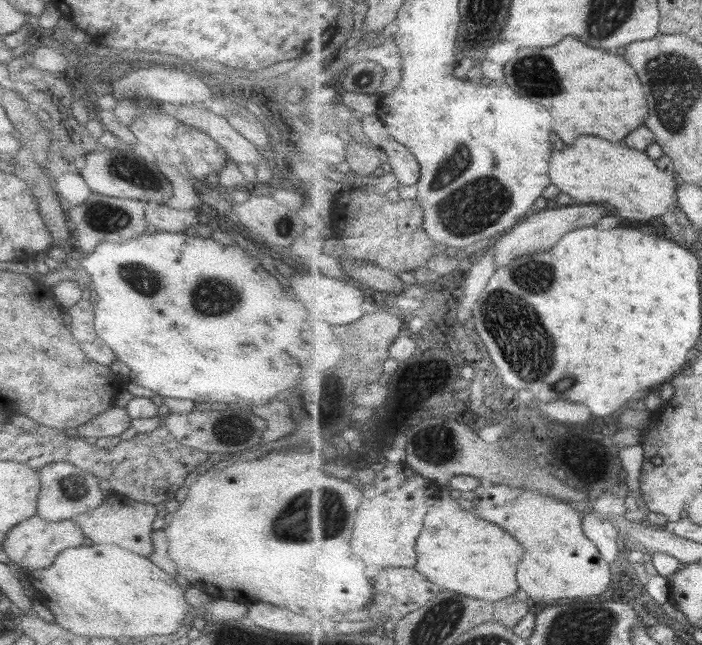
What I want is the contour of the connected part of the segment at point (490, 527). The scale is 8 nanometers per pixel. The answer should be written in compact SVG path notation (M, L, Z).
M442 487L437 503L433 504L427 513L423 532L418 538L417 571L425 574L431 582L439 584L439 587L443 586L453 592L461 592L461 594L467 594L476 599L500 601L507 596L513 596L519 590L519 564L525 556L525 548L503 528L499 528L497 524L491 524L487 520L481 520L477 516L473 510L467 512L461 508L449 495L449 489Z

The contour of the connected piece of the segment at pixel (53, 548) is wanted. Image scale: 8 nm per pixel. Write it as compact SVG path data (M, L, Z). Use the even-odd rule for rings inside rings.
M35 514L9 530L3 541L3 551L13 564L16 564L20 569L26 568L27 572L31 572L48 568L61 550L76 548L85 543L82 530L72 519L47 522Z

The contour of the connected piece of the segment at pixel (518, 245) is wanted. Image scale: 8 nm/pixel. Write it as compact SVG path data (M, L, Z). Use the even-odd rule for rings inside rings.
M569 204L569 206L539 212L539 214L531 216L529 220L522 220L513 227L513 230L503 240L499 239L492 247L497 266L505 266L515 258L533 254L533 252L549 252L567 232L571 232L575 228L583 228L583 226L593 226L601 218L610 215L610 210L605 207L594 204L589 204L589 206L571 206Z

